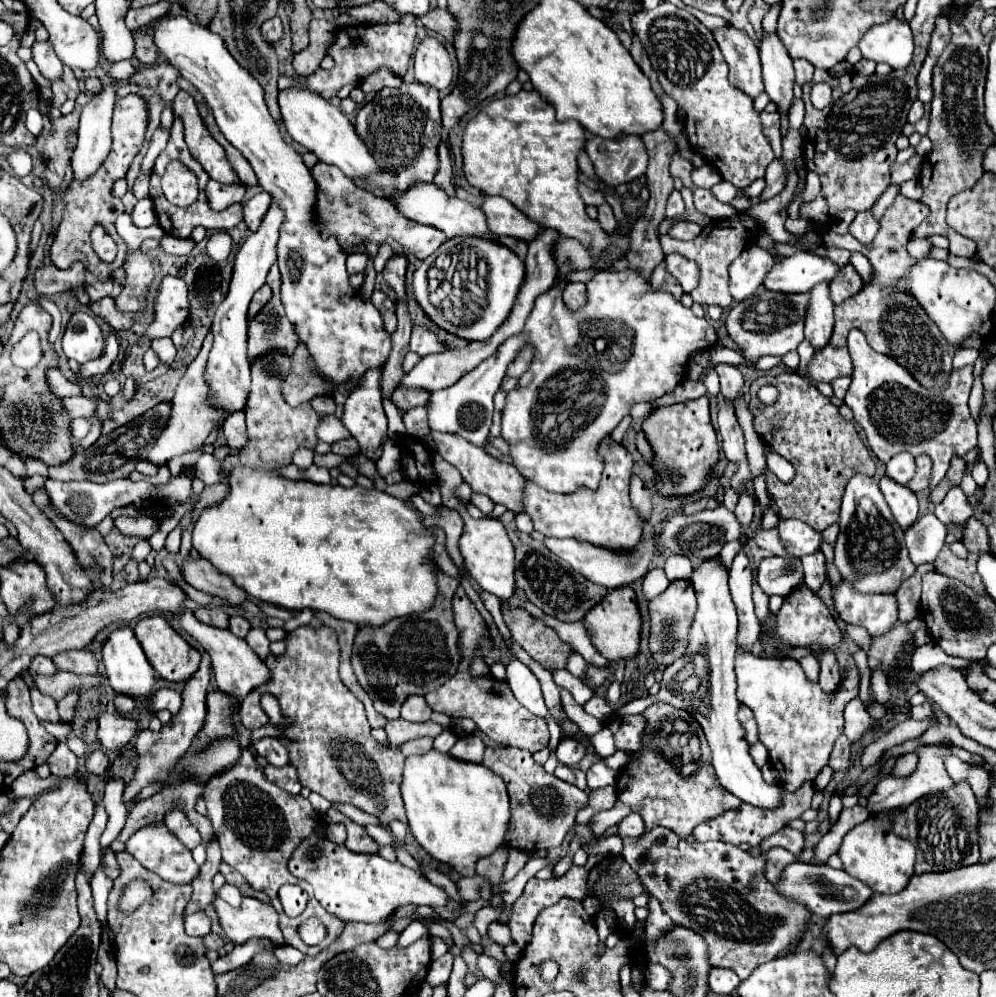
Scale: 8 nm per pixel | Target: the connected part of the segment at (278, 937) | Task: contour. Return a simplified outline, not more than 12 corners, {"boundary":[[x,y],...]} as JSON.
{"boundary":[[219,896],[213,906],[227,938],[253,936],[283,944],[273,906],[243,896],[233,908]]}

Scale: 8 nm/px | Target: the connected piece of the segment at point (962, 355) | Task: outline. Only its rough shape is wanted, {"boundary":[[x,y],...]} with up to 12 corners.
{"boundary":[[961,348],[953,356],[953,368],[973,366],[979,350]]}

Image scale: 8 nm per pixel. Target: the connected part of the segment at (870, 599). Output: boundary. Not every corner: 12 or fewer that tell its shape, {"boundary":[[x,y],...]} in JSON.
{"boundary":[[841,582],[833,590],[835,612],[871,636],[897,624],[893,594],[857,594]]}

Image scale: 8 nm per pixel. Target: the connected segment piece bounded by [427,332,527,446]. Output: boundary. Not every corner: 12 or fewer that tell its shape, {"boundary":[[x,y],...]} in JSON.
{"boundary":[[525,332],[431,394],[431,430],[485,446],[493,396]]}

